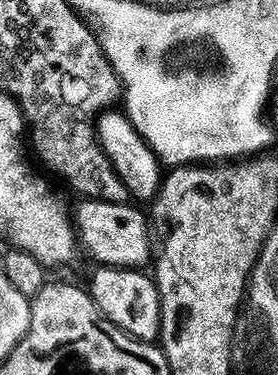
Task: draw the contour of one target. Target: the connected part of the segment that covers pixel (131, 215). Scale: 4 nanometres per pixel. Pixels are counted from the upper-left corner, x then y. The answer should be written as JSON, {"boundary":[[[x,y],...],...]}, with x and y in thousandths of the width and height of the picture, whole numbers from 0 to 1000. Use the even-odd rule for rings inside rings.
{"boundary":[[[291,531],[291,541],[266,555],[266,605],[281,621],[284,648],[299,669],[317,672],[349,696],[349,707],[378,715],[482,715],[493,720],[522,712],[518,701],[543,696],[554,683],[554,621],[540,605],[529,573],[500,565],[486,541],[403,544],[396,536]]]}

